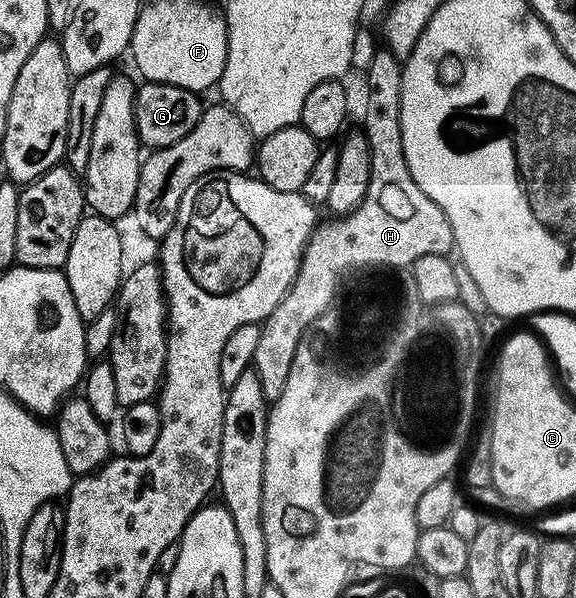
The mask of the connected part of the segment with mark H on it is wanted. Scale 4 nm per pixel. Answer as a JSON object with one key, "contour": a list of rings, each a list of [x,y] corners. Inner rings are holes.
{"contour":[[[371,86],[371,99],[368,105],[367,118],[363,121],[363,131],[369,140],[371,150],[376,154],[373,158],[373,186],[367,190],[367,199],[352,213],[352,215],[334,219],[333,225],[322,223],[313,237],[309,239],[309,245],[305,248],[305,257],[301,260],[301,269],[295,278],[293,287],[279,302],[276,310],[265,319],[261,329],[261,341],[259,350],[255,350],[255,362],[253,368],[256,369],[259,378],[262,380],[263,390],[269,402],[277,401],[287,389],[288,379],[291,377],[292,367],[297,360],[297,349],[301,347],[303,338],[312,327],[313,323],[320,318],[327,309],[334,307],[341,279],[352,270],[357,268],[405,268],[412,269],[413,264],[419,258],[428,256],[449,256],[454,251],[453,231],[451,222],[447,214],[438,204],[431,202],[427,194],[415,182],[411,174],[411,166],[402,163],[401,184],[405,189],[397,188],[397,180],[393,177],[393,171],[399,164],[399,150],[403,149],[403,138],[399,134],[385,136],[380,140],[381,132],[385,132],[389,127],[393,130],[400,129],[403,118],[403,86],[399,88],[377,88]]]}

